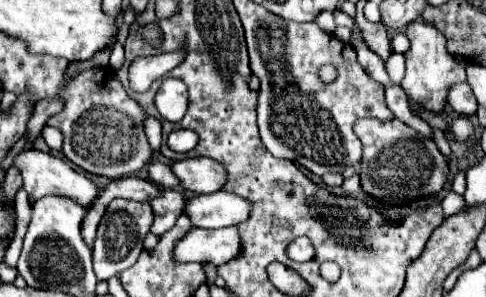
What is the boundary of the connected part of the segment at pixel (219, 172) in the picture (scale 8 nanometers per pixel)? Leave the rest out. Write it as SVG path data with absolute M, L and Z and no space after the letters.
M194 157L176 161L172 165L174 175L182 181L182 187L202 195L202 193L216 193L226 183L226 171L220 163L208 157Z

